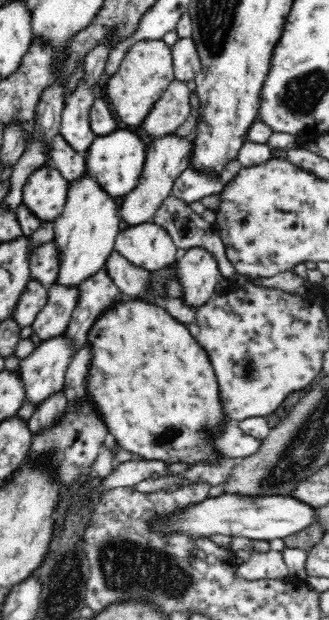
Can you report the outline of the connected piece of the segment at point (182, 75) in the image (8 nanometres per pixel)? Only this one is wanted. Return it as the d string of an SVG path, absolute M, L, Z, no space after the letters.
M191 37L179 38L171 46L171 51L176 80L185 84L194 81L201 72L201 62Z

